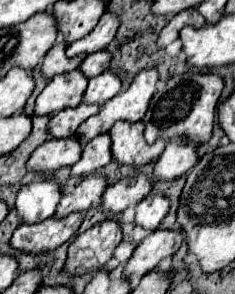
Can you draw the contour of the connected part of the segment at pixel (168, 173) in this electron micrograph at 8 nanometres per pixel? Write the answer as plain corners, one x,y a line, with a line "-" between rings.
182,138
170,140
154,166
154,180
172,182
184,176
196,164
196,160
196,146
190,146
190,142
182,142

